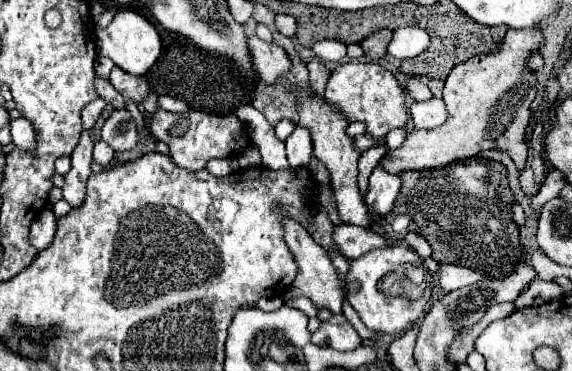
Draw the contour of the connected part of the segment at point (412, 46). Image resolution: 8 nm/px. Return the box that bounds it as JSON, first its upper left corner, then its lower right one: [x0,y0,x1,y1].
[386,27,430,59]

